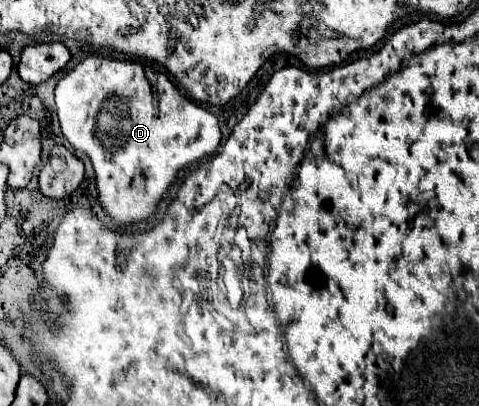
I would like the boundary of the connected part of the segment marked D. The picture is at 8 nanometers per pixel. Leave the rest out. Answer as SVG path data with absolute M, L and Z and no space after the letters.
M87 57L57 83L55 105L65 139L91 159L97 199L119 229L151 219L177 173L213 153L221 141L213 113L183 97L175 85L167 97L159 95L135 61Z

